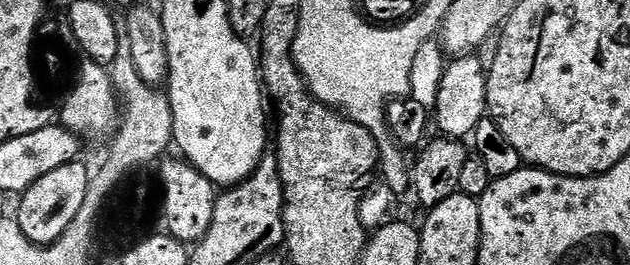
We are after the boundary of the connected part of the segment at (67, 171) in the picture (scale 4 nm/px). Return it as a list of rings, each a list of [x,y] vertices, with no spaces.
[[[83,161],[66,163],[61,165],[61,169],[53,169],[53,173],[45,173],[41,181],[37,181],[28,191],[22,192],[20,199],[23,200],[19,203],[17,220],[25,237],[41,247],[57,242],[80,212],[92,176],[90,170],[87,172]]]

